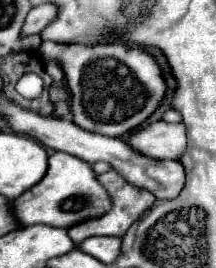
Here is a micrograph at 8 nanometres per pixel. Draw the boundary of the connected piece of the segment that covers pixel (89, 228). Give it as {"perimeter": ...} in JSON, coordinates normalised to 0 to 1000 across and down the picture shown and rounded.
{"perimeter":[[[500,638],[500,646],[481,646],[481,653],[454,653],[454,668],[463,668],[463,683],[491,698],[491,713],[509,720],[509,735],[519,735],[519,787],[500,787],[491,802],[472,802],[472,810],[454,810],[454,817],[407,817],[407,825],[389,825],[389,832],[361,832],[361,840],[343,840],[343,847],[324,847],[315,854],[315,877],[333,884],[333,899],[361,914],[361,907],[380,907],[389,892],[407,892],[407,884],[435,884],[435,877],[509,877],[509,884],[574,884],[583,877],[583,862],[602,854],[602,840],[611,832],[630,832],[639,817],[648,817],[648,802],[676,787],[676,780],[694,780],[704,765],[713,765],[713,750],[722,750],[722,735],[694,720],[694,713],[667,713],[667,705],[630,705],[630,698],[611,698],[602,683],[574,683],[574,668],[556,668],[556,653],[537,653],[537,638]]]}

